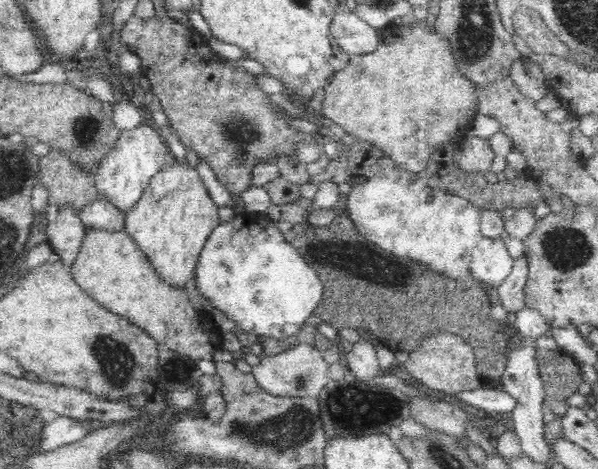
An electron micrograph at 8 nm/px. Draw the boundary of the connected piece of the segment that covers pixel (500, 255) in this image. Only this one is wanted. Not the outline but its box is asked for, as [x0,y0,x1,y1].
[469,234,514,287]

